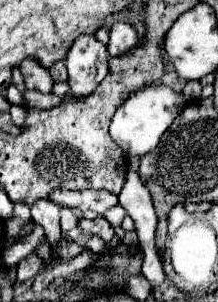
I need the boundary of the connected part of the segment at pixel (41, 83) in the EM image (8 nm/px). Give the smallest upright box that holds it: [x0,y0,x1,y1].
[21,58,53,94]

